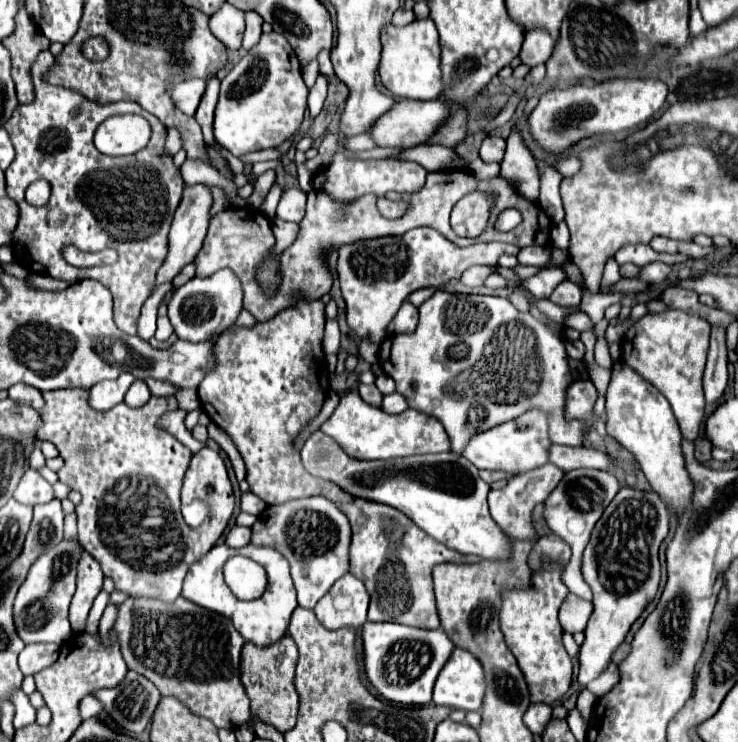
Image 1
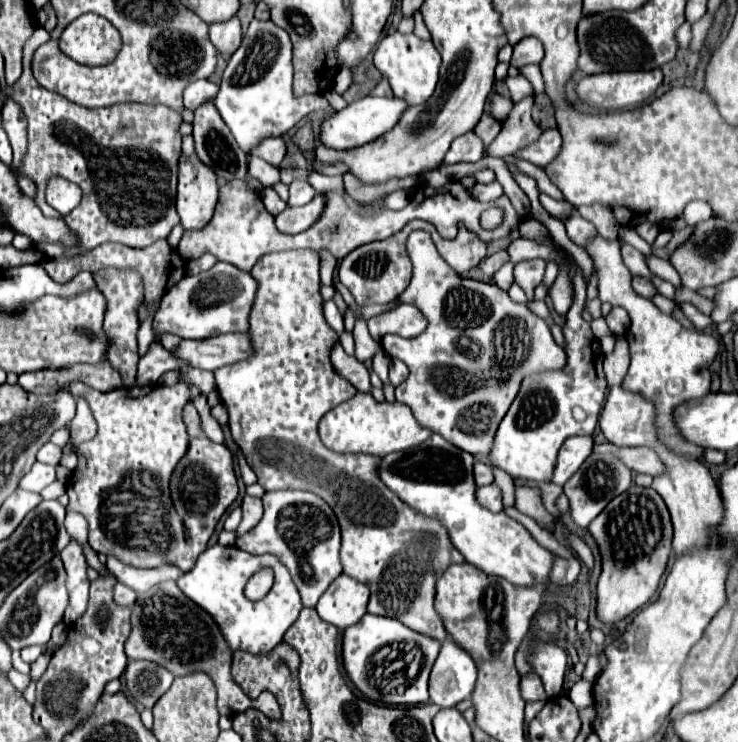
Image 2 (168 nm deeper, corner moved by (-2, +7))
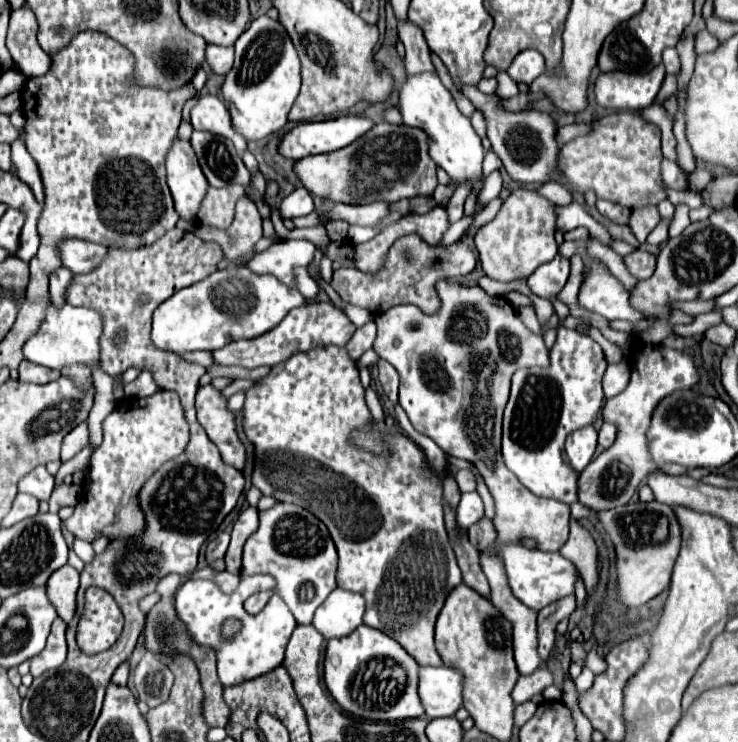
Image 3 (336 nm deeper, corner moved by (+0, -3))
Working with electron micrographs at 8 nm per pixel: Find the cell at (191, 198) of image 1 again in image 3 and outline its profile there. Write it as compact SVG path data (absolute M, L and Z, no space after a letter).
M176 138L166 156L166 172L176 212L182 220L196 222L196 214L210 184L202 174L190 142L182 142Z

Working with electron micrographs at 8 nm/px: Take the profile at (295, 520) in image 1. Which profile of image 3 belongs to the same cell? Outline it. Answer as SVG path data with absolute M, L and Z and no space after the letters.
M276 502L270 510L260 512L260 526L248 538L242 558L242 574L270 574L278 582L278 594L292 610L298 624L310 624L314 610L336 588L336 546L328 528L312 512Z

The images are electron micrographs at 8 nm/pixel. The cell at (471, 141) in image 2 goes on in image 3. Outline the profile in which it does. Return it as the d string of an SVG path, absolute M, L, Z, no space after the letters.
M420 72L420 74L408 74L406 82L400 86L400 100L398 100L398 110L402 114L402 120L404 124L408 126L416 126L416 128L422 128L424 132L428 132L428 140L430 140L430 154L432 158L436 160L436 164L440 168L444 168L450 178L452 178L452 184L442 185L439 184L434 191L434 199L437 205L441 206L441 202L447 202L447 196L452 196L456 191L456 188L460 186L460 182L472 181L471 192L477 192L476 202L478 196L483 188L483 171L482 164L484 160L484 148L480 144L480 136L476 134L476 130L472 128L470 124L470 118L462 116L450 90L440 82L438 78L438 72Z

